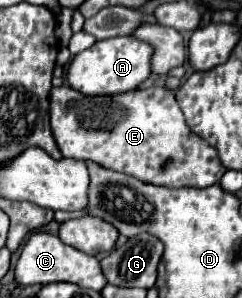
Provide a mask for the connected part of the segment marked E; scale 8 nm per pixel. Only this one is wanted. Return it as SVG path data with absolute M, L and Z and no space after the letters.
M69 86L51 88L49 116L53 138L65 158L93 160L139 180L167 186L205 188L221 180L225 168L215 150L191 134L175 94L167 88L137 88L113 96L83 96Z

